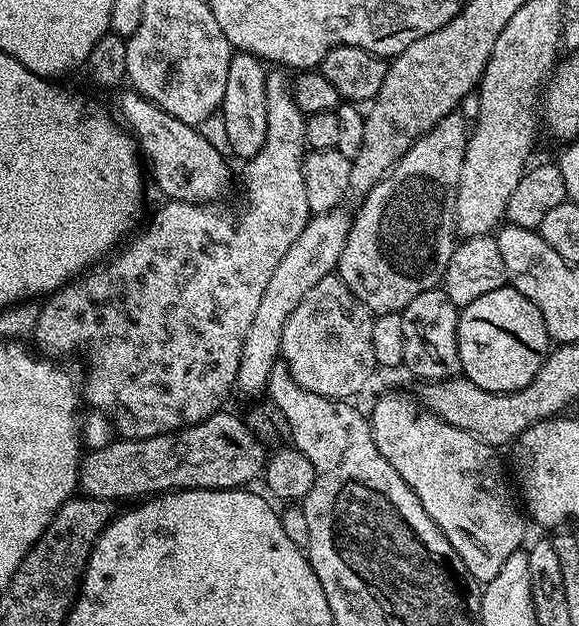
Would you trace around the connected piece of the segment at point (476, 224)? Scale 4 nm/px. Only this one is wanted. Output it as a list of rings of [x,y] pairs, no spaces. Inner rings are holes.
[[[513,17],[509,19],[508,24],[505,25],[500,36],[497,37],[497,42],[493,47],[493,53],[490,55],[490,59],[486,63],[486,69],[483,71],[483,75],[477,88],[477,96],[479,95],[479,97],[477,99],[476,119],[475,123],[473,119],[473,124],[470,133],[468,134],[466,153],[462,161],[461,173],[458,175],[457,201],[455,202],[454,213],[456,232],[462,238],[490,234],[504,220],[509,196],[517,187],[517,184],[526,171],[529,163],[529,160],[527,159],[535,141],[535,133],[537,129],[539,130],[539,115],[537,112],[538,97],[540,96],[543,84],[550,78],[554,66],[558,62],[561,44],[562,35],[551,35],[551,31],[543,31],[543,35],[539,35],[539,39],[535,39],[535,35],[531,35],[531,31],[527,31],[527,23],[519,23],[519,21],[515,21],[515,18]]]

